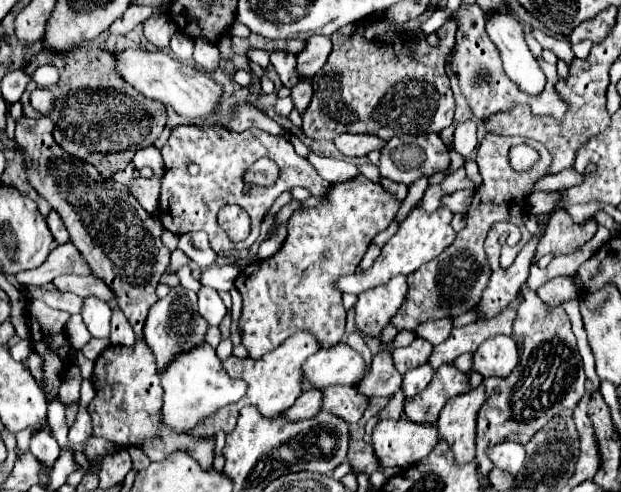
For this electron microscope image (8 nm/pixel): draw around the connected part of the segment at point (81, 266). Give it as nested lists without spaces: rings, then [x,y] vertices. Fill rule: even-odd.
[[[69,241],[65,245],[57,245],[47,261],[43,265],[39,265],[37,269],[29,269],[29,271],[21,271],[17,273],[17,281],[21,285],[27,287],[45,287],[49,285],[49,281],[53,281],[59,275],[91,275],[91,267],[87,265],[87,261],[83,259],[83,255],[79,253],[79,249],[75,249],[75,245]]]

